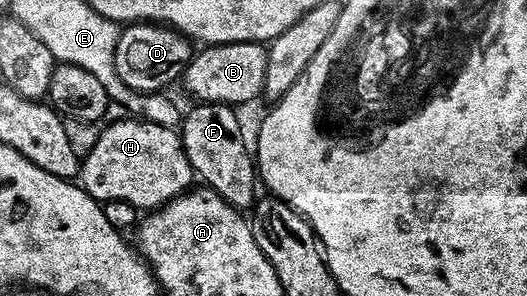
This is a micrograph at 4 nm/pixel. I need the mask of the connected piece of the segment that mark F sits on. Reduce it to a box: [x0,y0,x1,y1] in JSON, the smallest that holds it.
[181,102,257,209]

